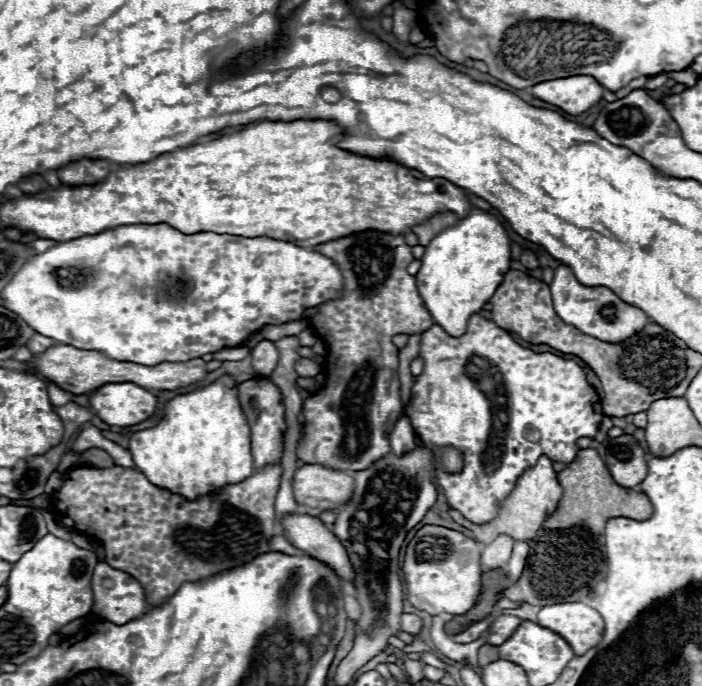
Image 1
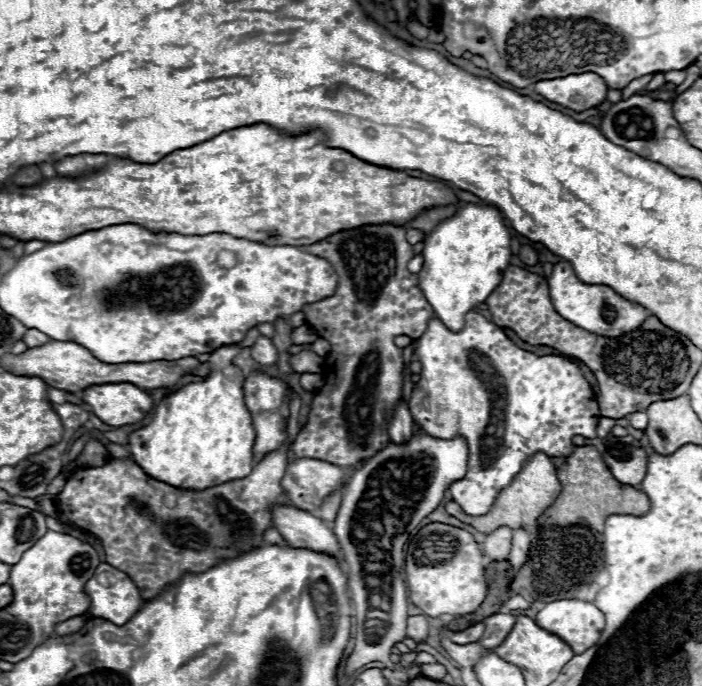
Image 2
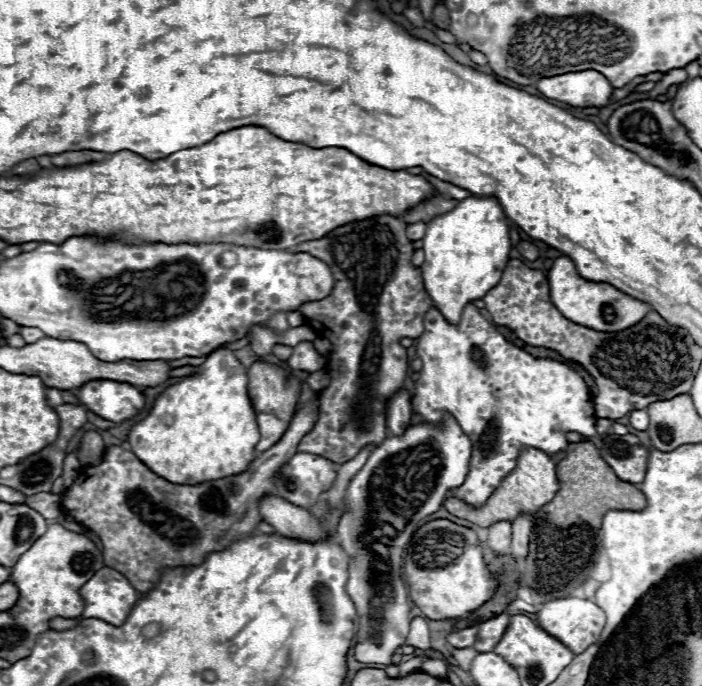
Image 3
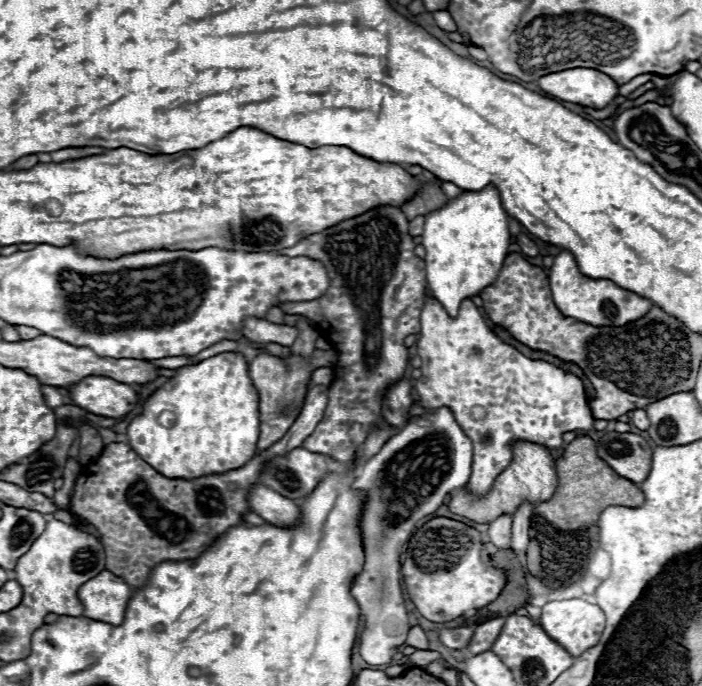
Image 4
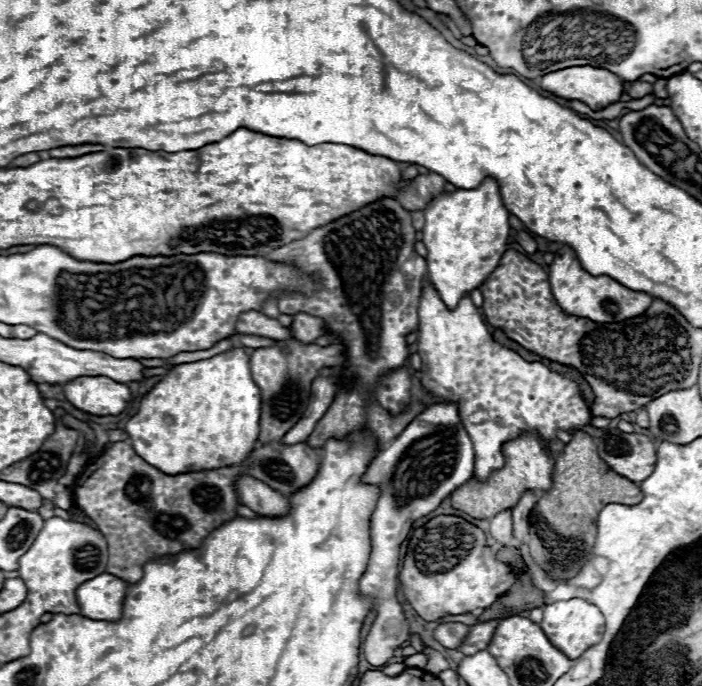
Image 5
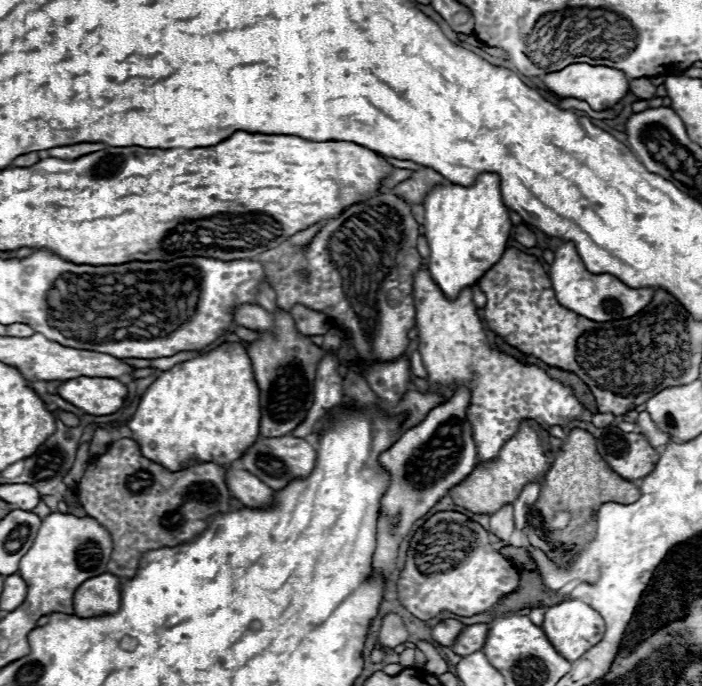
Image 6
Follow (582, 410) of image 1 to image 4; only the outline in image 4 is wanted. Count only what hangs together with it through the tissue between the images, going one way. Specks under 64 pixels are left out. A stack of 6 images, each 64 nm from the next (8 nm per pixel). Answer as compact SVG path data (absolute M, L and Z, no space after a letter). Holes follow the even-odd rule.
M428 298L420 314L420 336L416 342L418 356L422 358L422 376L420 382L414 382L414 388L420 396L420 404L426 412L436 412L446 406L454 412L458 424L474 444L472 456L472 474L468 478L466 490L474 496L486 496L494 486L494 480L510 466L512 462L512 442L534 442L544 448L562 448L562 434L570 430L582 430L588 434L594 430L592 410L584 392L584 384L572 372L544 362L530 360L514 346L502 342L484 322L478 306L472 300L464 300L456 318L450 318L436 298Z

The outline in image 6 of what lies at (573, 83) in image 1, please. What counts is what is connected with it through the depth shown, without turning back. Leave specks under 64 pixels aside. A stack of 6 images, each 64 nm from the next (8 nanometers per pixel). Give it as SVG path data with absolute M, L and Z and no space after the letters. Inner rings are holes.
M570 64L558 72L546 74L542 78L544 86L558 94L560 98L578 98L590 104L592 110L606 110L610 106L614 106L620 98L626 96L628 92L628 78L614 68L608 66L590 66L590 64Z

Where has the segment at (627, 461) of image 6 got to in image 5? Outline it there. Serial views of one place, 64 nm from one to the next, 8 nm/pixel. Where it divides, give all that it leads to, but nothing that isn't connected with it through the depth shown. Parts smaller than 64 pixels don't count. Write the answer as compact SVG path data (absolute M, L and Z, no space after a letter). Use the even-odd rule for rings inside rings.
M606 428L594 438L598 456L620 476L642 482L646 480L656 462L656 446L644 434L626 434L618 428Z

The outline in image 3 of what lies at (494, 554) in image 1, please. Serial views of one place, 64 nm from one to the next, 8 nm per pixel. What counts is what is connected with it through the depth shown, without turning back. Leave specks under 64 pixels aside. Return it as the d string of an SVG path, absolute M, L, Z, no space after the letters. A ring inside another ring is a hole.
M496 522L488 528L488 548L496 554L496 556L504 556L510 554L510 522Z

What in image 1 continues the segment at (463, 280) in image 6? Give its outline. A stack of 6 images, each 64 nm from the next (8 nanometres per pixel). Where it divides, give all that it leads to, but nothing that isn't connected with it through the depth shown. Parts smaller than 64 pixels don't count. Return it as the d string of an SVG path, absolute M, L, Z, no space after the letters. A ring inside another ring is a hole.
M472 210L456 226L442 230L426 246L420 272L416 274L416 286L424 300L426 310L432 314L448 336L462 336L468 328L472 314L478 314L482 306L492 298L504 274L510 270L510 238L504 226L488 212Z

